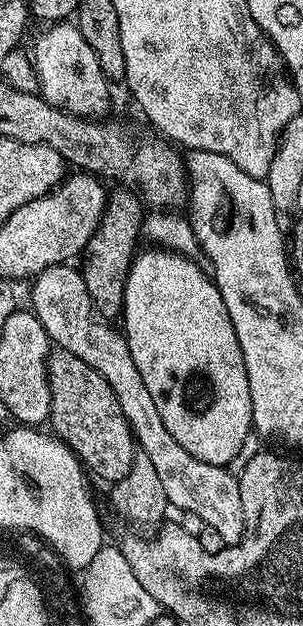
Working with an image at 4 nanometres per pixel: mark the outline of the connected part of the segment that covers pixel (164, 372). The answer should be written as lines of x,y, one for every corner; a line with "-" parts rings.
168,248
143,249
134,257
132,269
126,276
123,333
125,342
131,348
131,356
135,360
135,368
139,368
139,376
143,376
143,384
147,384
147,392
151,392
151,400
155,400
155,408
159,408
159,416
163,416
163,424
167,424
167,432
179,440
195,456
195,460
203,460
207,464
228,467
231,460
243,448
246,433
253,430
253,409
251,408
251,388
247,380
247,368
243,360
243,352
239,348
239,336
235,336
235,328
231,324
231,316
227,316
227,304
223,304
223,296
217,283
208,273
205,274
193,263
192,257
176,253

